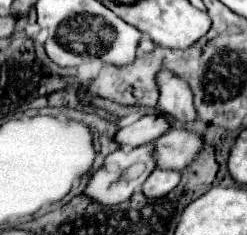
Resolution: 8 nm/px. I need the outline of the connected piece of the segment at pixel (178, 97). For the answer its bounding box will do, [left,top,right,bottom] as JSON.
[158,71,196,123]

